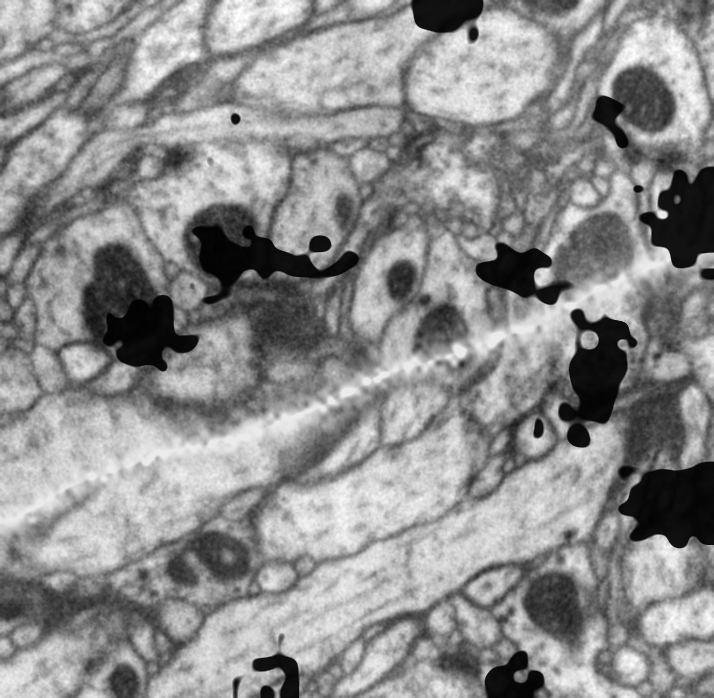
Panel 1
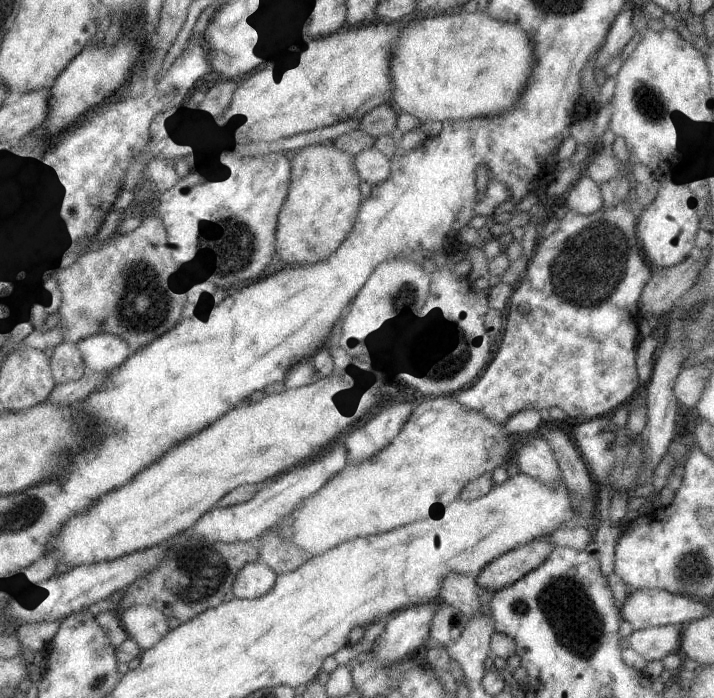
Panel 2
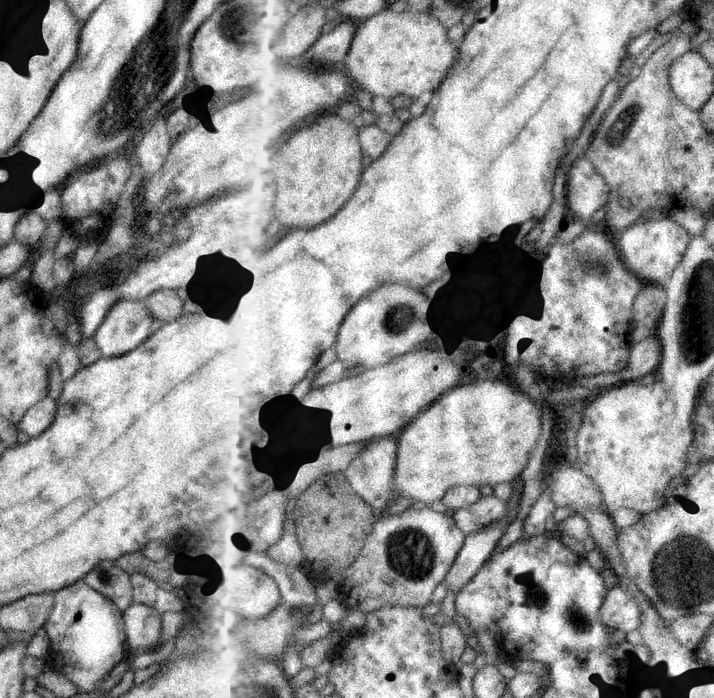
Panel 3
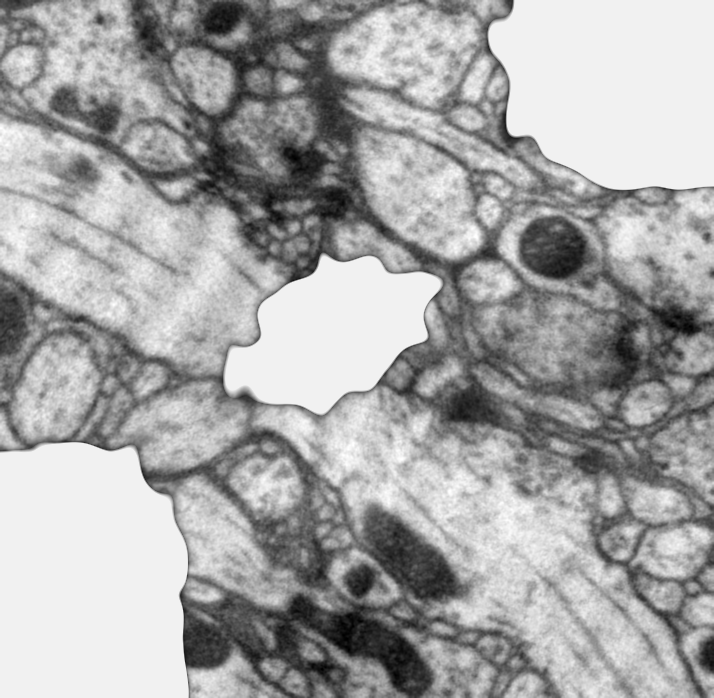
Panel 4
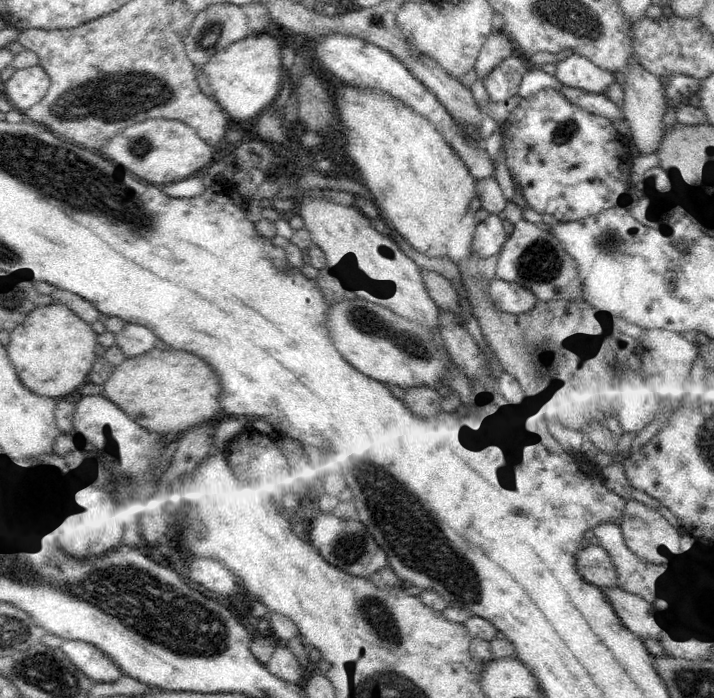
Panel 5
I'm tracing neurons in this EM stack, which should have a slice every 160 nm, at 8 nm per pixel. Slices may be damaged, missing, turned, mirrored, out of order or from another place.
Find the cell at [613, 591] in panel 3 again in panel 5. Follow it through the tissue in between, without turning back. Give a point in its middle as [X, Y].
[578, 71]

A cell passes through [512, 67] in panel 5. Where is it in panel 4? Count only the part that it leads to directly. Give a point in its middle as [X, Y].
[499, 87]

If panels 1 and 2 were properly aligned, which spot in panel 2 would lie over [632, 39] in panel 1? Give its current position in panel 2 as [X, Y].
[630, 42]

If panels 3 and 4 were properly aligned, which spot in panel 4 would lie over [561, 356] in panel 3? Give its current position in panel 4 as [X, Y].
[325, 149]

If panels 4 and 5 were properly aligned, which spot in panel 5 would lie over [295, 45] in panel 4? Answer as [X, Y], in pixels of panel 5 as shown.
[331, 29]

